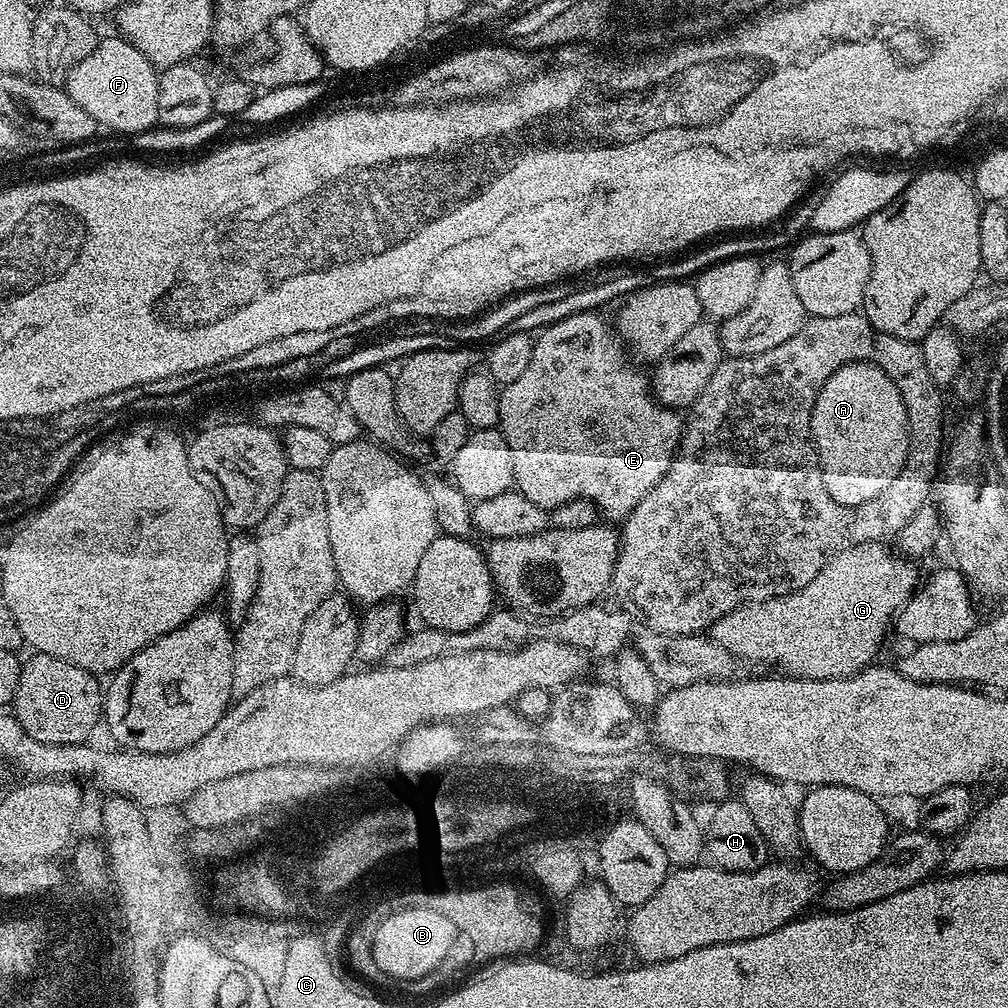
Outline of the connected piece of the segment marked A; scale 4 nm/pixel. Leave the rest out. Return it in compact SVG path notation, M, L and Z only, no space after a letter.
M871 361L840 367L815 400L812 428L827 493L839 505L860 507L887 491L908 452L904 400L888 373Z

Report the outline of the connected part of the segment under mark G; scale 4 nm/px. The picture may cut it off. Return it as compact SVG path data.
M887 543L878 544L859 544L853 548L847 548L845 552L838 553L832 561L818 574L818 578L814 578L814 582L810 582L802 590L791 592L788 596L779 596L773 600L766 602L758 602L757 604L745 604L743 608L735 608L730 614L726 614L722 619L717 620L710 629L710 636L716 643L720 644L730 655L736 657L737 661L744 662L749 660L752 664L773 664L776 668L781 668L781 673L787 674L792 678L803 678L806 680L837 680L843 676L853 676L862 671L863 668L869 667L873 663L872 660L876 656L876 651L880 648L880 643L884 640L884 635L890 632L890 625L893 623L894 617L912 597L912 593L918 588L918 580L916 582L917 566L911 559L905 558L903 555L894 553L888 549Z

